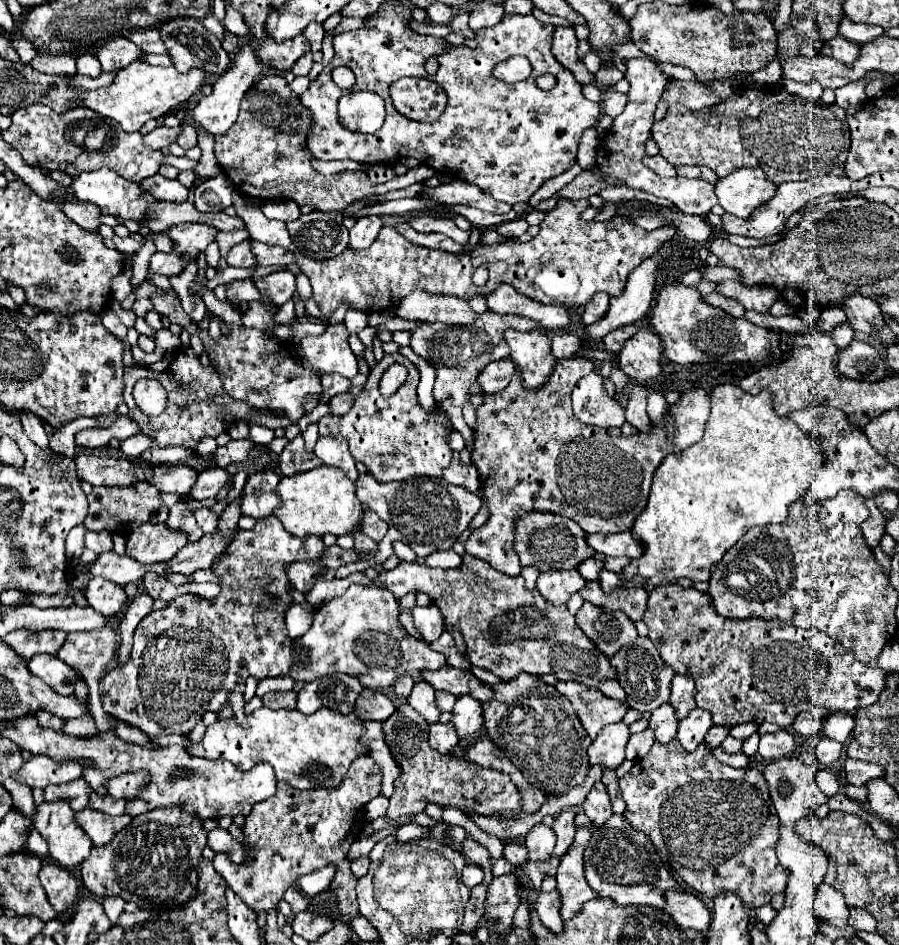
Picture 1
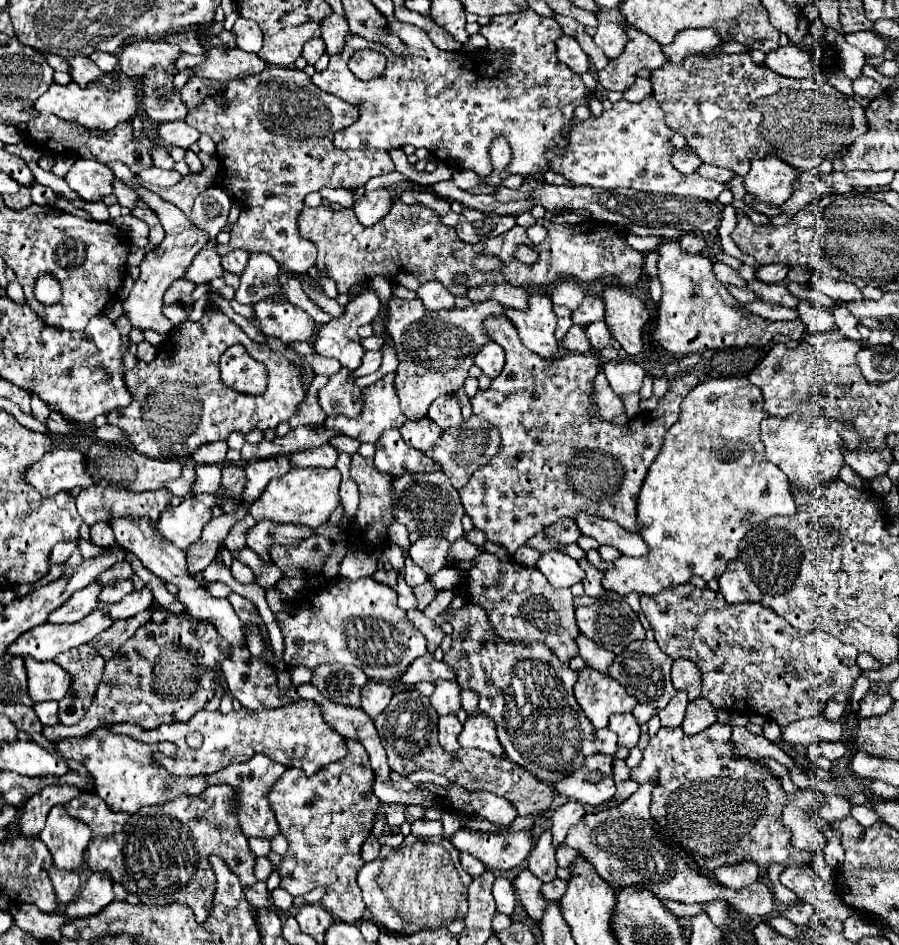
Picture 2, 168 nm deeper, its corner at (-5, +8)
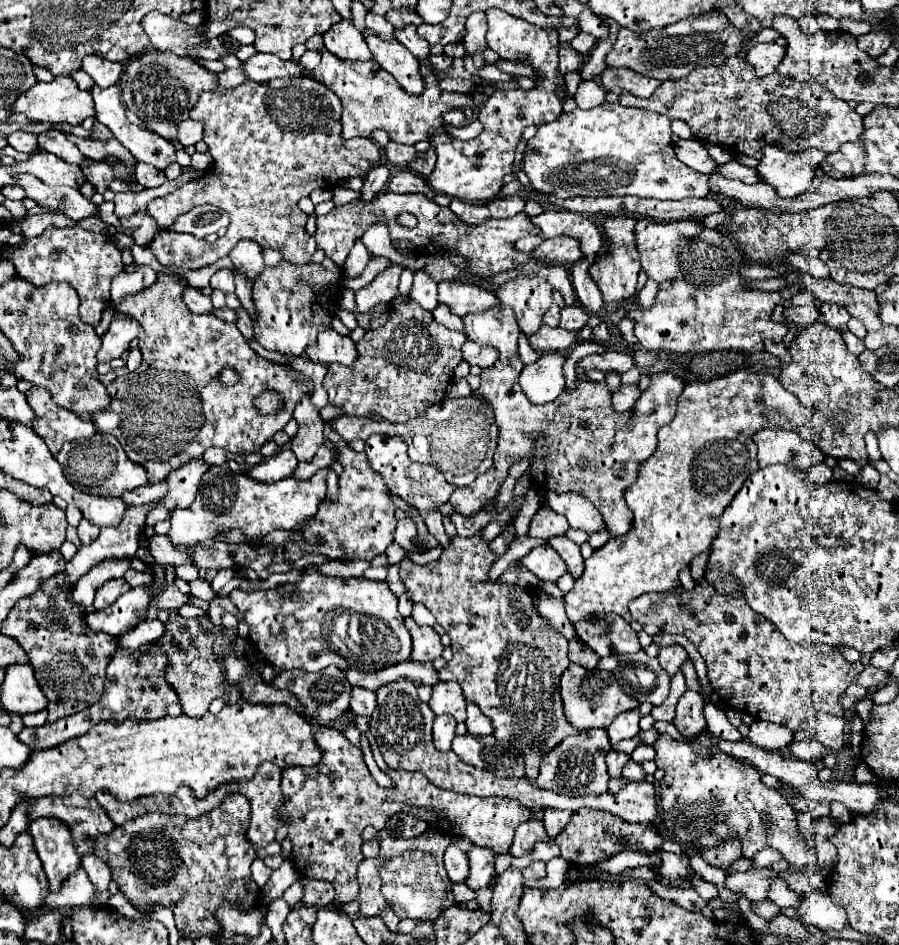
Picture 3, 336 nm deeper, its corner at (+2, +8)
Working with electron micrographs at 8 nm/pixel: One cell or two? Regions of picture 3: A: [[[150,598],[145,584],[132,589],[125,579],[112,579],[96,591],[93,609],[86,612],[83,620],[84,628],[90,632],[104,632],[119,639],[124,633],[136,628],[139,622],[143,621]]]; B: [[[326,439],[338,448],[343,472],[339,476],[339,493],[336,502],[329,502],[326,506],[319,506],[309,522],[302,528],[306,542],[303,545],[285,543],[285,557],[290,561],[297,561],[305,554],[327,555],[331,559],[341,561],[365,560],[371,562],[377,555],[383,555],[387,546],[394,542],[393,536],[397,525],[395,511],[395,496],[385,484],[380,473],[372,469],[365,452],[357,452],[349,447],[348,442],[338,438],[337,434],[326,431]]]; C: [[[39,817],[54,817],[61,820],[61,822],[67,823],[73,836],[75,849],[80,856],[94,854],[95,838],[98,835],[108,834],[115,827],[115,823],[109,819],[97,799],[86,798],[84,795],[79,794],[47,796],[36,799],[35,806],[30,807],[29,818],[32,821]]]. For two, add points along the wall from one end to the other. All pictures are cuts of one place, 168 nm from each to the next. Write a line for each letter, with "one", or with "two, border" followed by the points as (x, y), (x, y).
A: two, border (131, 588), (104, 608), (93, 609)
B: one
C: one

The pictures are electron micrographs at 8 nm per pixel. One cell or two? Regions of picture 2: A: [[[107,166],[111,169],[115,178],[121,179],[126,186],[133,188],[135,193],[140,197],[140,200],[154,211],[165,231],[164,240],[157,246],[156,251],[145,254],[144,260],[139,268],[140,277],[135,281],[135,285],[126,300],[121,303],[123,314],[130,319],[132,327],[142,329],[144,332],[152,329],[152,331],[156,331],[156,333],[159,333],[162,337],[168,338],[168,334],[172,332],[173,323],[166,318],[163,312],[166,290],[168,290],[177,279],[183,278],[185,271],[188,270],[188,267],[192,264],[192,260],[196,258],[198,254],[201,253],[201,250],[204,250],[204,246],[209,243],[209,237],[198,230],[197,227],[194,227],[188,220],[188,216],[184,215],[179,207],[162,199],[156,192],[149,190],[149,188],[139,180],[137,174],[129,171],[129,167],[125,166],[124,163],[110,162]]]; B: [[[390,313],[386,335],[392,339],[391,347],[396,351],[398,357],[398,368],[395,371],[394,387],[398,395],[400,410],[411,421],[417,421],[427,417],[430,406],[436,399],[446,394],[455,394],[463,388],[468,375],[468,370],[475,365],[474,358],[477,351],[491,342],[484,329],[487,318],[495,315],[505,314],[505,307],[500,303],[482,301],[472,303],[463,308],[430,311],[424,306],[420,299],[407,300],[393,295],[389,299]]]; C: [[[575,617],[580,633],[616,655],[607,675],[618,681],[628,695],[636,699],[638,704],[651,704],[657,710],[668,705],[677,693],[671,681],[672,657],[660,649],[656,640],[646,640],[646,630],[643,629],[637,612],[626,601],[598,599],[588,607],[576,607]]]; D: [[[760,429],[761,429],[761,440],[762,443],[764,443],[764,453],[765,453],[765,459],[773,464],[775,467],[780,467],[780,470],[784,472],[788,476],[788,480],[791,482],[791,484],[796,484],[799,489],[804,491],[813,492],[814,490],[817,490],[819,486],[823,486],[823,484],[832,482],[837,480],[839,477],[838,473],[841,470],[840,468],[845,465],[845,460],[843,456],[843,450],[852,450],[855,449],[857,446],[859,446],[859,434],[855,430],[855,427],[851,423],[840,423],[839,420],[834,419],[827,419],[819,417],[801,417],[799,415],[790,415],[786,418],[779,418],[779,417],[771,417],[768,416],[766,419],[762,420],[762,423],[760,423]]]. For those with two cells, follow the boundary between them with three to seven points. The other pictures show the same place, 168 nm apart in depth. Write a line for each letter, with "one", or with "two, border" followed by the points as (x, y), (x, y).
A: one
B: one
C: two, border (645, 638), (631, 642), (616, 656)
D: one

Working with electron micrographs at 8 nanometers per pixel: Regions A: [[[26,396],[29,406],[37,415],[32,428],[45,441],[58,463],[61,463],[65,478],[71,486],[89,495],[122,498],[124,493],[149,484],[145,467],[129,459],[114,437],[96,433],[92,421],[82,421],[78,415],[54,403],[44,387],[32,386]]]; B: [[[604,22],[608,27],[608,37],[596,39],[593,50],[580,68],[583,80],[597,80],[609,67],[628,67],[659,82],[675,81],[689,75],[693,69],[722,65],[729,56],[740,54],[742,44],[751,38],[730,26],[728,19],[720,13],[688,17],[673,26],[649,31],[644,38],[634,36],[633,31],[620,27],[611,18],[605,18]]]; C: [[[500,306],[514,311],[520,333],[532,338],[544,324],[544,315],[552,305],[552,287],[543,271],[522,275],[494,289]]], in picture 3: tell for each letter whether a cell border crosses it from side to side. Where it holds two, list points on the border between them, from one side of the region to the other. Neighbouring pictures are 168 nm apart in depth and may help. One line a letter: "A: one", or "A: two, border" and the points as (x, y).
A: two, border (94, 431), (87, 437), (66, 443), (54, 456)
B: two, border (620, 27), (612, 46), (605, 55), (607, 67)
C: one

